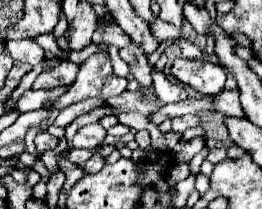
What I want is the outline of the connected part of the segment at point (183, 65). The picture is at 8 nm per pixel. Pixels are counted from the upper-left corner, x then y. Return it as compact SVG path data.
M177 57L171 65L171 77L203 95L217 95L219 91L223 91L227 69L223 65L209 63L203 59Z

